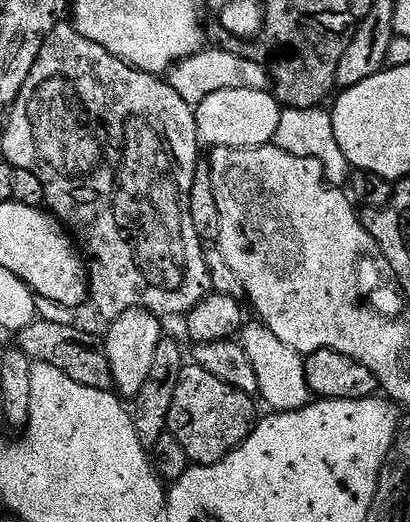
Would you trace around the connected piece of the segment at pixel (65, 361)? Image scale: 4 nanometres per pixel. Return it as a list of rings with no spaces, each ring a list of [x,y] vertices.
[[[37,319],[18,333],[18,347],[28,355],[28,359],[37,364],[49,364],[54,370],[62,370],[66,378],[78,382],[82,386],[90,386],[101,390],[112,388],[110,362],[102,347],[101,337],[91,336],[88,332],[76,328],[75,323],[46,322]]]

